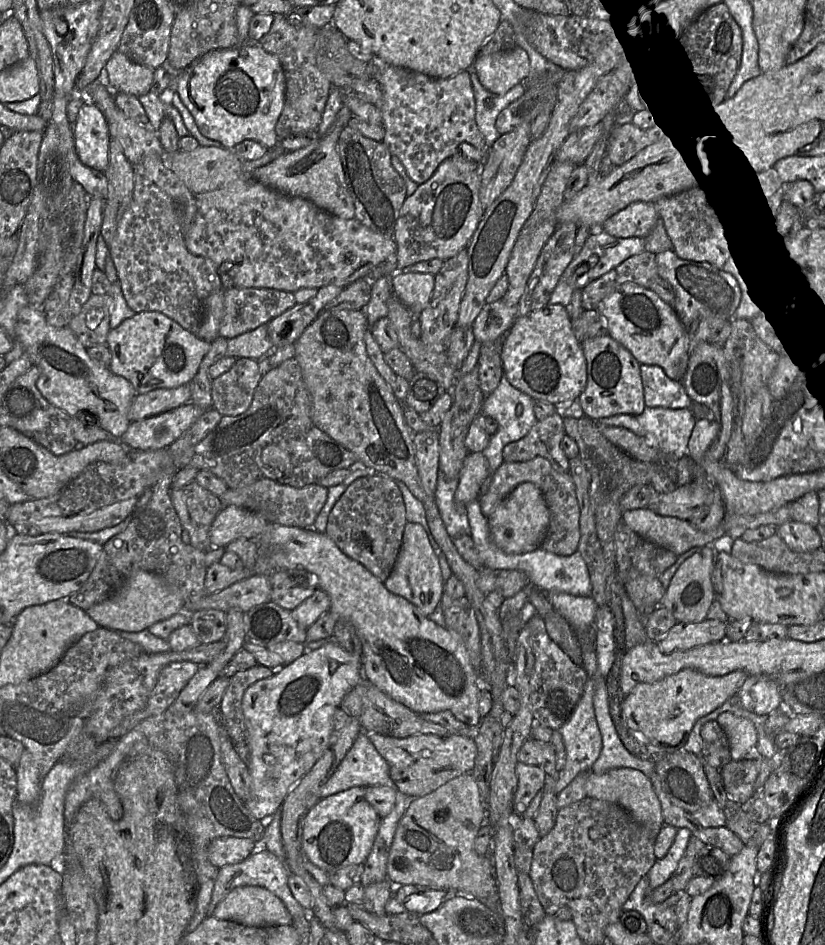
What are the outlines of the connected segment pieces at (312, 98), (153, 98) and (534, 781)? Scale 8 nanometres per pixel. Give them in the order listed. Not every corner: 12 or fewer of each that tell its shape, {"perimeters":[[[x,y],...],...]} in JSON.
{"perimeters":[[[274,15],[259,40],[285,76],[278,142],[315,131],[331,83],[319,29]],[[154,93],[138,97],[149,122],[159,131],[169,118],[179,137],[189,136],[180,112]],[[517,762],[512,813],[522,815],[545,783],[539,766]]]}

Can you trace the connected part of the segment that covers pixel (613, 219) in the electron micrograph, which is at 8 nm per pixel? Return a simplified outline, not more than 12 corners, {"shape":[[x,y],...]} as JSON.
{"shape":[[636,201],[605,220],[615,237],[645,238],[659,218]]}

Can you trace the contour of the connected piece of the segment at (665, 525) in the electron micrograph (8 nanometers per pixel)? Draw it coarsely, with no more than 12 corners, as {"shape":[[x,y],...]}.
{"shape":[[648,508],[622,522],[677,556],[727,534],[723,522],[703,531],[689,520]]}

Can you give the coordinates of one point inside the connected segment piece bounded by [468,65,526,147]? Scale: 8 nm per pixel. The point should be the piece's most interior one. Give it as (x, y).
(487, 105)

